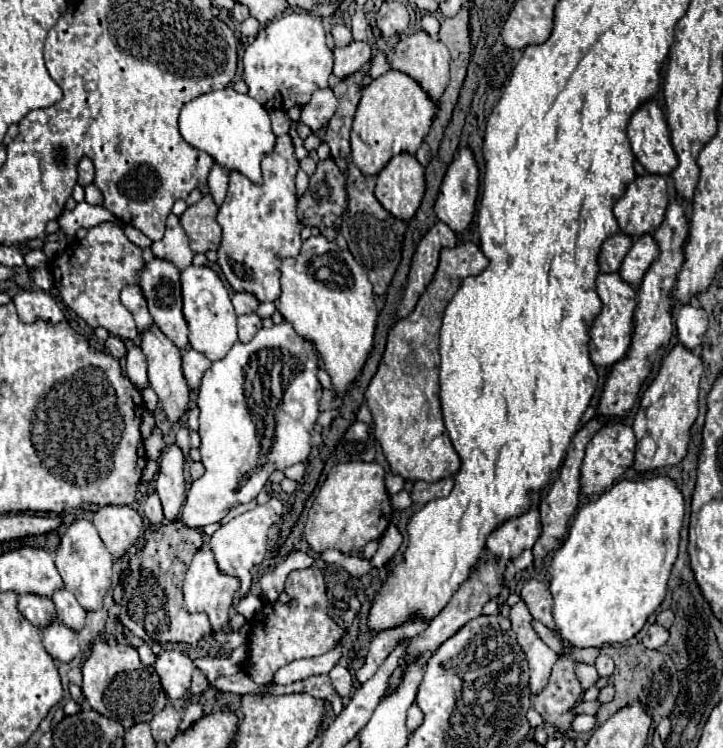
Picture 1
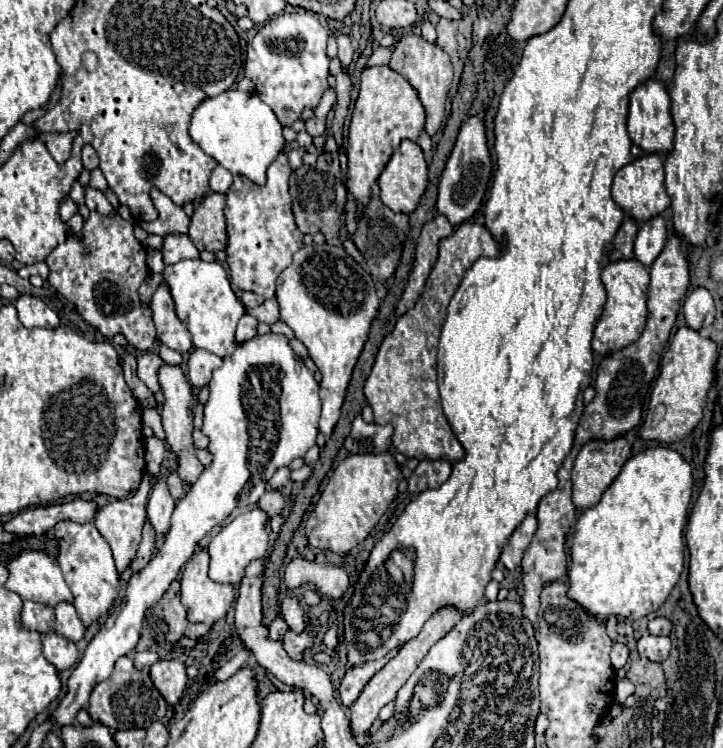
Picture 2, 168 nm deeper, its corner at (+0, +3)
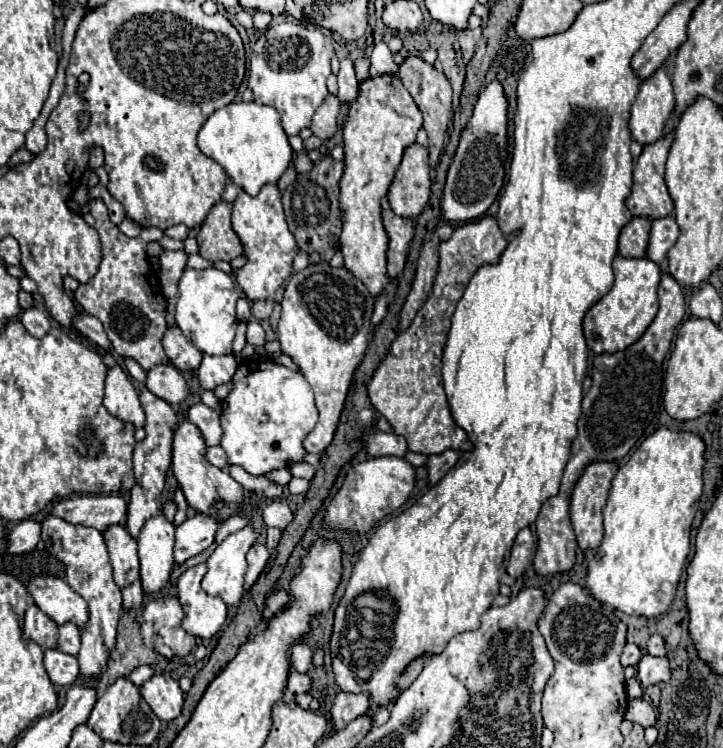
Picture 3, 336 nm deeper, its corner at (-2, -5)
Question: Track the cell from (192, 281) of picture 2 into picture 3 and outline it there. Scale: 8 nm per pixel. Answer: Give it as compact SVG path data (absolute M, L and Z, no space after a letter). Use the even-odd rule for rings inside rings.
M218 268L186 270L178 286L180 298L176 304L176 324L182 334L202 354L232 354L232 340L236 336L236 300L238 290L228 274Z

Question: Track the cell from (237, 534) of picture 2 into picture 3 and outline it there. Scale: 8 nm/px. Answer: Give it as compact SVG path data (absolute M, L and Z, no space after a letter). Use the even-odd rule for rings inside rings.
M246 526L218 544L206 562L208 572L202 578L202 588L210 596L222 598L226 606L238 606L244 596L246 552L254 542L256 532L252 526Z

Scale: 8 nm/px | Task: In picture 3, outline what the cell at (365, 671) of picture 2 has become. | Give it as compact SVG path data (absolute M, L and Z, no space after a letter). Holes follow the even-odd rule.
M340 692L334 702L332 702L332 708L330 708L330 714L332 714L332 730L338 732L342 730L348 722L356 720L358 716L362 716L370 706L370 700L368 696L364 694L346 694L346 692Z

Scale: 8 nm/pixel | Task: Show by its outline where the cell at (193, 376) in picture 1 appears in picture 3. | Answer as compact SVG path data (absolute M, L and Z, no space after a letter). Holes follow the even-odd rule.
M232 354L228 356L204 356L200 368L198 368L198 378L202 388L214 390L220 384L228 384L236 372L236 358Z

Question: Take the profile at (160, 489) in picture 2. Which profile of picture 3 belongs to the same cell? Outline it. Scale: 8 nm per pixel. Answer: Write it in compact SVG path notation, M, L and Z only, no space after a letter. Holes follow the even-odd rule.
M160 514L150 518L138 536L140 584L144 594L160 592L174 568L174 526Z

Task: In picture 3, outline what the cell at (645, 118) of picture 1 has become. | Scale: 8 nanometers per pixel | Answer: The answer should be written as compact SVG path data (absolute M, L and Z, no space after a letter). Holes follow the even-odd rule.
M658 68L648 80L640 84L632 106L630 130L632 138L646 146L662 138L664 124L674 110L674 90L668 74Z

